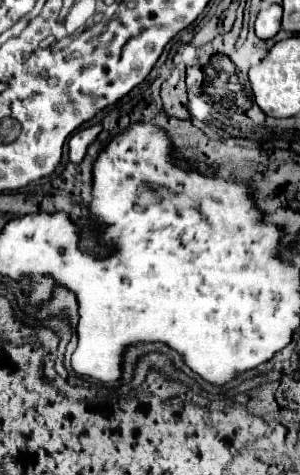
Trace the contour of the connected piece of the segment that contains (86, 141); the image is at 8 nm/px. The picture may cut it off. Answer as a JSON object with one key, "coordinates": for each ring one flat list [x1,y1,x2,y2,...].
{"coordinates":[[95,124,95,126,89,126,89,128,83,128,83,130,75,132,69,138,69,158,71,158,71,162,75,162,75,164,83,162,89,144,95,142,95,138,99,136,101,130,103,130,101,124]]}

